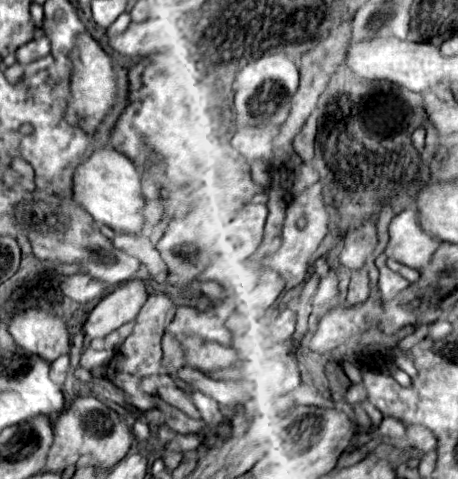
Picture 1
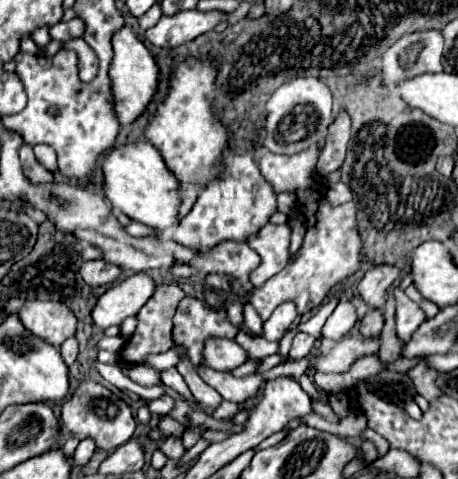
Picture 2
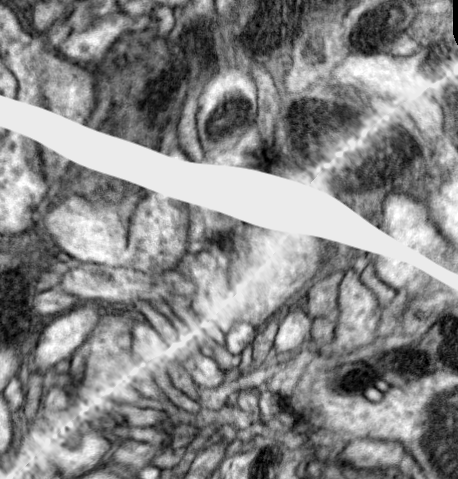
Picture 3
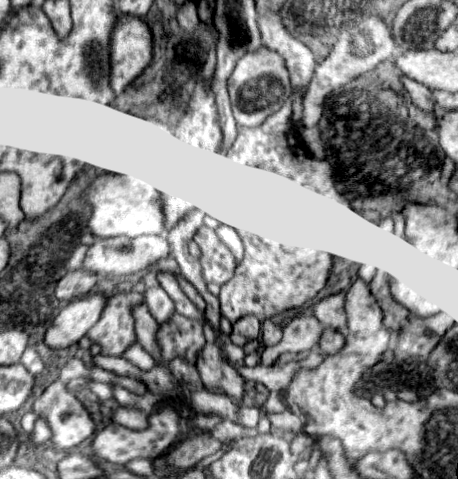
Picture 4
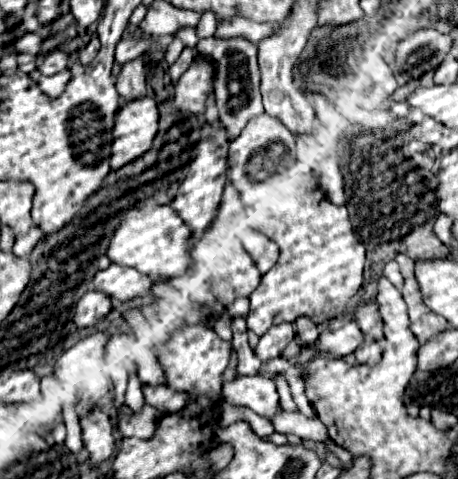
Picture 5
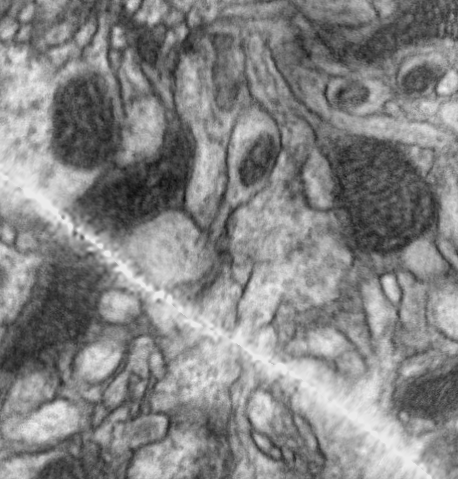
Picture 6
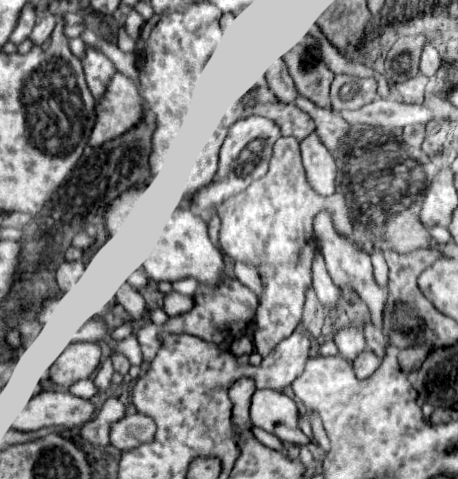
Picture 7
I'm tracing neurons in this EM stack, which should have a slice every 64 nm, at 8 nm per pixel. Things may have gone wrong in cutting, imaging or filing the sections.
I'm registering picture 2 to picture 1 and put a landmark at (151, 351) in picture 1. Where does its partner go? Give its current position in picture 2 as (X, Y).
(159, 342)

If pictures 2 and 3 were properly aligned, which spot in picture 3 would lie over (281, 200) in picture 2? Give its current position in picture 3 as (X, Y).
(209, 226)

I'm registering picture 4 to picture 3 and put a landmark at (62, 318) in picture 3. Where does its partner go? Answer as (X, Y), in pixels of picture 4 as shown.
(79, 301)

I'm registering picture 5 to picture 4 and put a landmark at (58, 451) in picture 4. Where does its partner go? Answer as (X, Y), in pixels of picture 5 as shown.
(91, 471)

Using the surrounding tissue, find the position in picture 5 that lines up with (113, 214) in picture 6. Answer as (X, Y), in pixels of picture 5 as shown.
(112, 217)

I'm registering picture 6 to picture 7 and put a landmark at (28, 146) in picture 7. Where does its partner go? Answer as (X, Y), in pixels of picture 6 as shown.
(48, 155)

